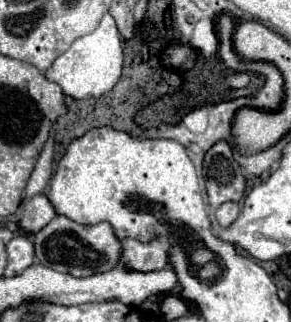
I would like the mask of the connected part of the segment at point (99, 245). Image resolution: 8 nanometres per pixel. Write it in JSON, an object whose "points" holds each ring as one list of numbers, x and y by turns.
{"points":[[55,216,43,230,39,230,35,236,35,256,39,258,41,264,57,270,57,272,67,272,71,276,87,278,99,272,107,272,115,268,121,260,123,246,119,238,113,232,113,226,109,222,101,222,95,226,83,226,67,216]]}

